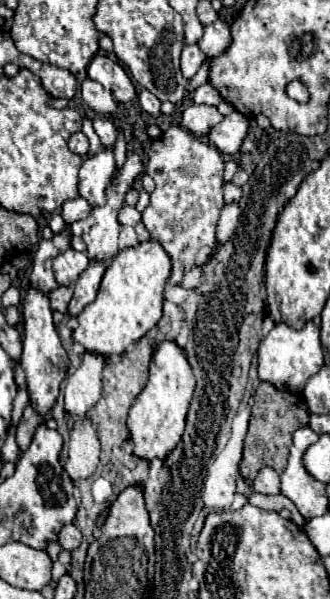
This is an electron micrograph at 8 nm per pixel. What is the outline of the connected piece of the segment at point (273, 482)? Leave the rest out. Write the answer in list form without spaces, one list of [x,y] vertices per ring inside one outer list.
[[[263,467],[253,481],[253,491],[263,495],[277,495],[279,493],[279,475],[271,467]]]

